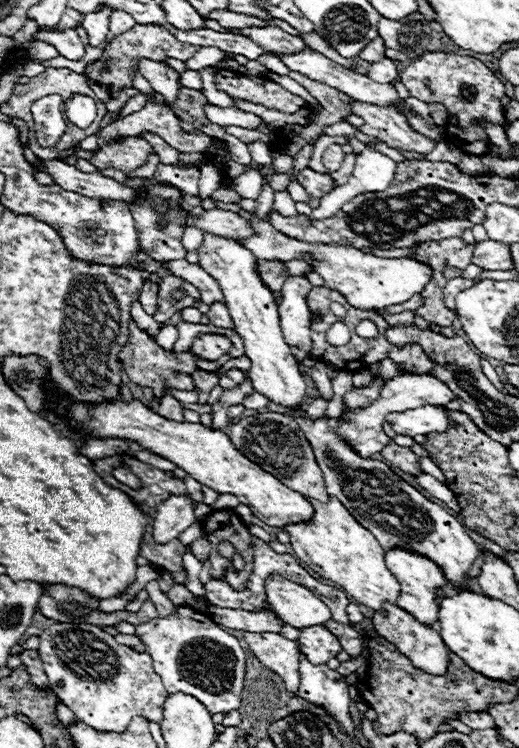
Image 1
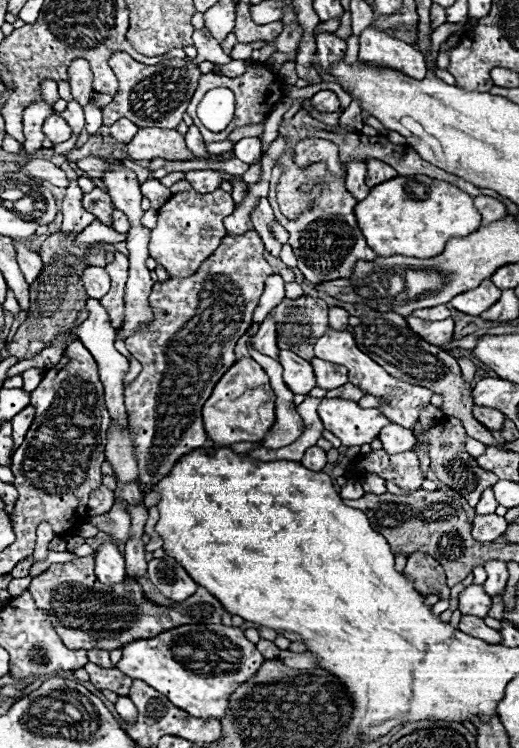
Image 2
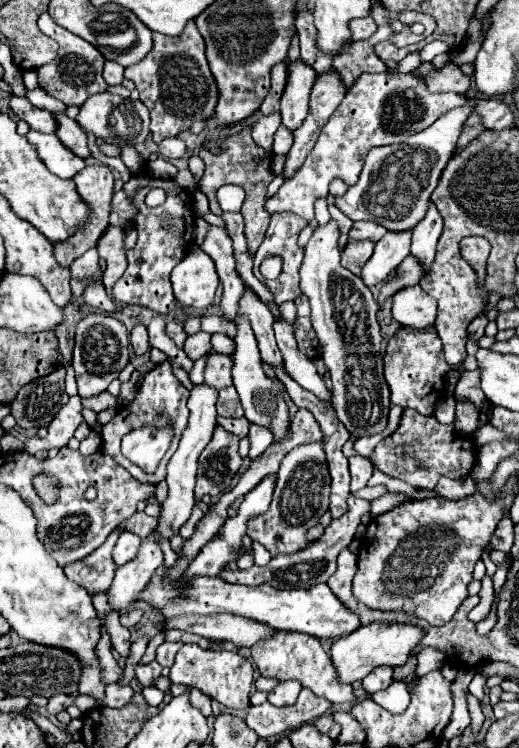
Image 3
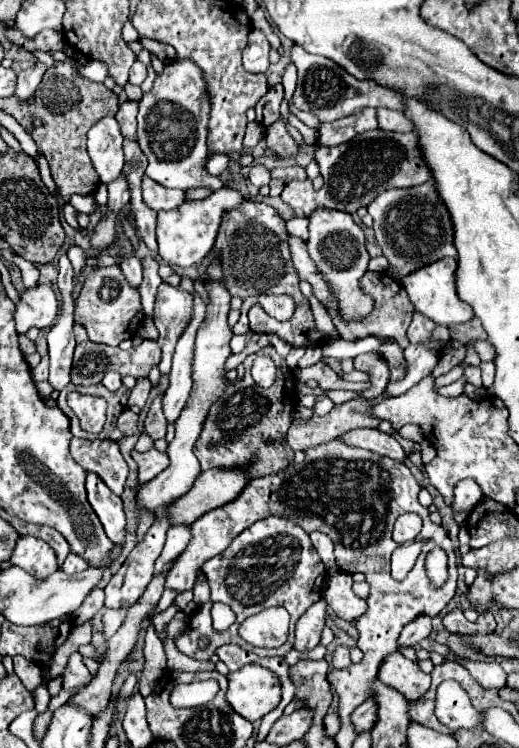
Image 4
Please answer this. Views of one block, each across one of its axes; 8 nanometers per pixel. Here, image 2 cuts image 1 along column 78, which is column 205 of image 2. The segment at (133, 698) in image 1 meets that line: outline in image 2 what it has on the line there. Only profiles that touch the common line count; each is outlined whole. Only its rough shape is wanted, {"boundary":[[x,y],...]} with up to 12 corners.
{"boundary":[[184,624],[116,664],[174,706],[222,720],[264,662],[240,628]]}

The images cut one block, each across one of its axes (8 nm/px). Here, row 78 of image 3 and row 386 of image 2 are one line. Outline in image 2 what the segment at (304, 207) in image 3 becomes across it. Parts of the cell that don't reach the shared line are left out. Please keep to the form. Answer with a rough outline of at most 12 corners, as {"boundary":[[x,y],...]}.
{"boundary":[[328,328],[320,360],[348,368],[348,382],[380,398],[380,412],[414,428],[432,392],[390,376],[356,348],[350,332]]}

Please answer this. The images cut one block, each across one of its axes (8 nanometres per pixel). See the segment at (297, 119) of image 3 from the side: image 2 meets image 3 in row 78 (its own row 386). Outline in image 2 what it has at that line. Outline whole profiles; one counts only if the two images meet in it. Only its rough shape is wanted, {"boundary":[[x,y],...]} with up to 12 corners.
{"boundary":[[280,350],[284,382],[294,394],[316,386],[310,362]]}

